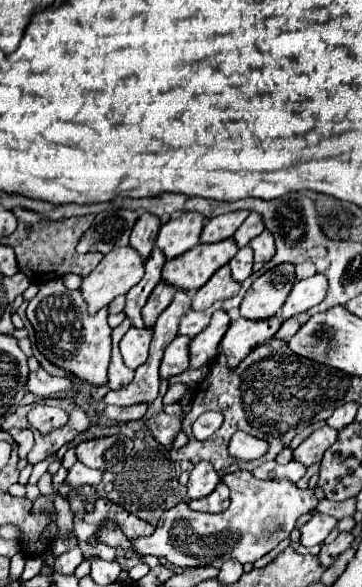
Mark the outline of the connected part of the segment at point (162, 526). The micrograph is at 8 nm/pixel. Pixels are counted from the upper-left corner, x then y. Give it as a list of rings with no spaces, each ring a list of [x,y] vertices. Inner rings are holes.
[[[235,471],[223,477],[230,489],[230,505],[223,513],[197,513],[191,511],[187,503],[179,503],[165,511],[149,537],[127,539],[121,529],[103,529],[95,537],[99,543],[109,547],[133,549],[137,555],[165,557],[177,567],[221,567],[227,559],[237,559],[239,563],[255,563],[273,547],[277,547],[295,527],[295,521],[317,507],[319,499],[313,489],[299,489],[287,479],[259,481],[249,471]]]

